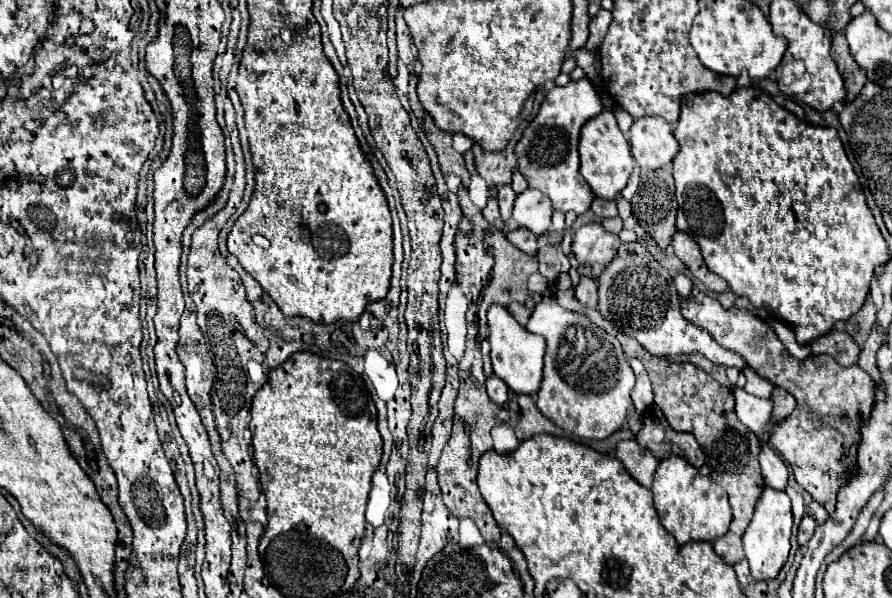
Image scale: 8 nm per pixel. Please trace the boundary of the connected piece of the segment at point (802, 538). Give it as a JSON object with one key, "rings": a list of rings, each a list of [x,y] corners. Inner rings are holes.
{"rings":[[[804,514],[802,516],[802,522],[800,522],[800,528],[798,528],[798,544],[800,546],[808,544],[808,540],[814,534],[814,528],[816,528],[816,520],[810,514]]]}

